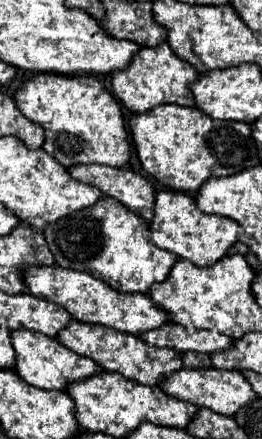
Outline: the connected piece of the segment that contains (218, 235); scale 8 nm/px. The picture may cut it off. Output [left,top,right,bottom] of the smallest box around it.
[150,190,240,266]

